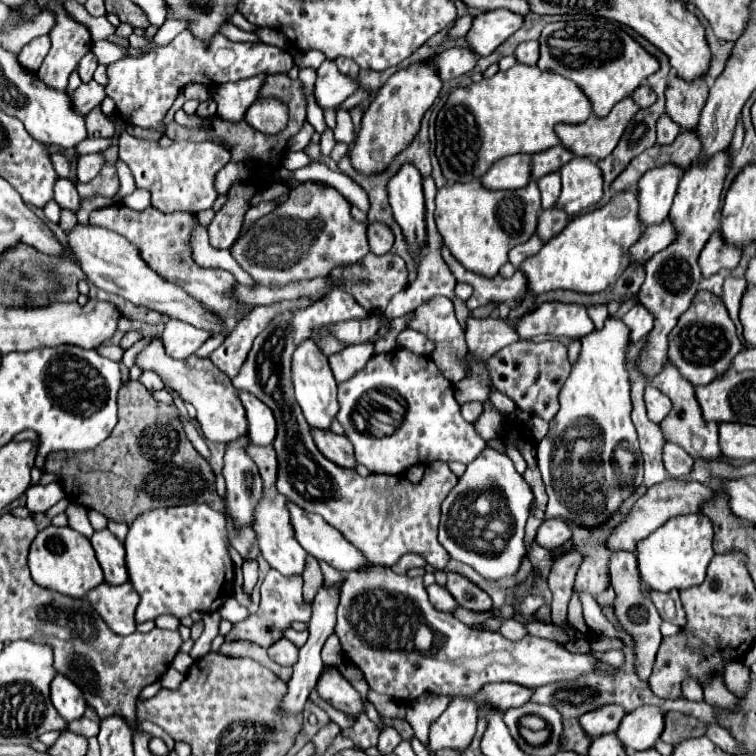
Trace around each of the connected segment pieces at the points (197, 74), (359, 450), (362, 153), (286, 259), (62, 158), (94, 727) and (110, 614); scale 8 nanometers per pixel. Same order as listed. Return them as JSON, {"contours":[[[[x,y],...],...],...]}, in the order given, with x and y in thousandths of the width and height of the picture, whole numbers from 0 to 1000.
{"contours":[[[[242,40],[216,63],[205,63],[197,71],[184,77],[165,77],[142,90],[144,111],[142,127],[149,130],[155,151],[165,164],[213,172],[213,161],[237,127],[237,122],[250,111],[290,114],[298,108],[313,108],[345,95],[382,95],[388,90],[388,77],[382,69],[356,61],[356,58],[329,58],[329,56],[306,56],[298,48],[284,48],[279,61],[271,63],[266,53],[255,50],[253,42]]],[[[522,460],[512,468],[493,471],[485,484],[472,492],[464,503],[448,508],[448,548],[446,556],[456,566],[459,579],[470,590],[470,606],[496,627],[536,627],[546,614],[583,611],[612,611],[620,614],[639,598],[642,585],[628,571],[626,561],[615,558],[607,534],[599,526],[599,508],[581,492],[567,471],[546,468],[538,460]]],[[[570,77],[538,87],[538,93],[522,95],[501,119],[499,130],[491,135],[485,148],[480,151],[475,180],[462,201],[464,217],[472,228],[483,233],[496,233],[512,225],[520,209],[528,201],[533,201],[554,177],[560,151],[570,143],[583,119],[583,106],[575,98],[575,90],[567,87],[567,82]]],[[[403,241],[388,249],[380,270],[372,270],[361,280],[348,286],[335,302],[329,302],[324,312],[319,312],[306,325],[306,336],[319,349],[319,354],[329,360],[340,376],[351,376],[351,378],[374,378],[382,373],[433,365],[440,354],[475,349],[475,344],[480,344],[485,333],[488,333],[488,323],[485,323],[483,294],[472,294],[464,286],[462,267],[443,249],[414,243],[414,241]]],[[[78,201],[70,204],[70,220],[78,233],[94,238],[94,212],[86,204],[78,204]]],[[[110,947],[110,950],[99,952],[99,955],[94,955],[89,966],[104,968],[104,971],[110,971],[112,976],[120,976],[120,974],[128,974],[128,971],[131,971],[131,958],[128,958],[126,952],[118,952],[118,950]]],[[[136,770],[115,786],[115,794],[152,839],[168,841],[181,833],[179,804],[184,799],[184,786],[173,775],[173,770],[157,775],[147,775]]]]}

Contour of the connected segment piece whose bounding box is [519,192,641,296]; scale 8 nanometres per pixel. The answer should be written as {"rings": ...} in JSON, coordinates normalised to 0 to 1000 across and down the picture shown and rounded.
{"rings":[[[819,254],[798,275],[761,286],[742,310],[731,312],[710,339],[697,341],[687,357],[697,368],[697,389],[716,392],[731,384],[795,386],[811,376],[829,354],[829,331],[845,317],[843,254]]]}

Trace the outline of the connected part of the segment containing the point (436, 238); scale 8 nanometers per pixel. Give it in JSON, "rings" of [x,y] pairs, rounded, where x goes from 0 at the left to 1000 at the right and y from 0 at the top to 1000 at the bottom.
{"rings":[[[571,234],[560,235],[560,255],[562,262],[562,272],[565,274],[563,299],[565,317],[567,317],[567,331],[565,331],[565,336],[557,341],[557,349],[554,349],[554,354],[552,354],[552,368],[549,368],[549,373],[544,373],[544,376],[541,376],[541,378],[538,378],[533,386],[528,386],[528,392],[520,392],[520,394],[517,394],[517,402],[509,407],[509,418],[512,418],[512,421],[525,421],[525,418],[533,418],[533,415],[538,415],[541,410],[549,410],[554,402],[560,402],[560,397],[562,397],[562,394],[573,394],[573,392],[581,392],[581,389],[583,389],[583,392],[594,392],[594,397],[597,397],[597,399],[599,399],[599,405],[602,405],[604,423],[607,423],[607,426],[615,431],[615,423],[618,423],[620,407],[615,405],[615,399],[612,399],[610,394],[604,394],[604,392],[602,392],[599,381],[602,381],[604,370],[602,370],[602,365],[597,362],[597,357],[591,354],[589,344],[586,344],[586,339],[583,339],[586,315],[583,315],[583,311],[578,304],[574,290],[578,249]]]}

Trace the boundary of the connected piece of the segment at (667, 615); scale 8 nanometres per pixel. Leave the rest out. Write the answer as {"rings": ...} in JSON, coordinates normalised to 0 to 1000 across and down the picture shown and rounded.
{"rings":[[[858,780],[858,783],[861,783],[861,796],[866,799],[866,804],[872,807],[877,820],[882,820],[882,823],[888,823],[893,828],[903,828],[906,825],[906,810],[903,810],[903,802],[901,802],[896,780],[888,780],[882,786],[866,783],[866,780]]]}

